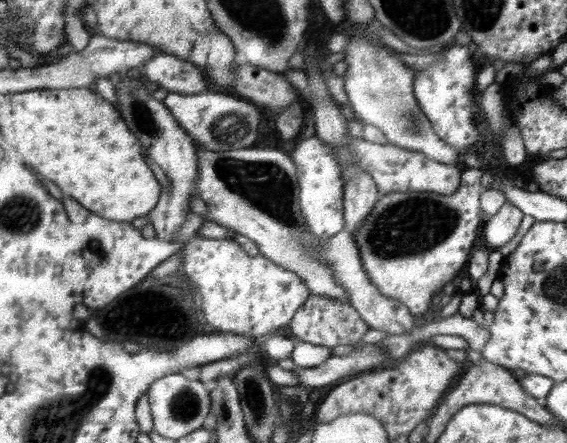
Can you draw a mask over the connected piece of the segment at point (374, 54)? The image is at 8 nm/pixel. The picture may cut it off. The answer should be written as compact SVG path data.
M357 34L351 35L351 41L343 52L343 62L347 64L347 73L343 77L345 92L359 122L375 126L391 145L423 153L441 164L464 167L464 163L459 161L459 152L435 135L431 122L418 105L414 95L416 71L405 65L400 58L395 58L395 54L387 53L385 46L373 46Z

